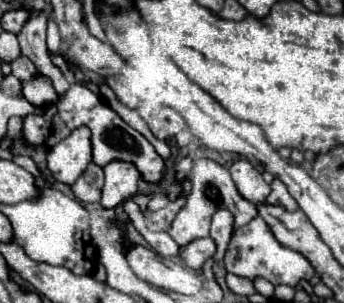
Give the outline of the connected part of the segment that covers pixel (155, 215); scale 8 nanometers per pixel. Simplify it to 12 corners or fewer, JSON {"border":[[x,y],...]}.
{"border":[[184,182],[184,194],[162,210],[146,214],[150,230],[168,230],[170,222],[184,206],[190,194],[190,182]]}

